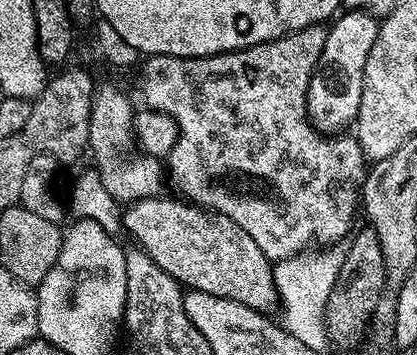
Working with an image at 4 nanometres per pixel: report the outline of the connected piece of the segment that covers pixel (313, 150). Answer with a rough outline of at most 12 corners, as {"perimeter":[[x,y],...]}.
{"perimeter":[[316,23],[151,55],[167,179],[271,261],[354,230],[367,160],[309,120]]}

